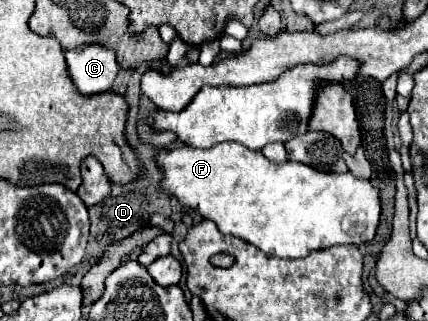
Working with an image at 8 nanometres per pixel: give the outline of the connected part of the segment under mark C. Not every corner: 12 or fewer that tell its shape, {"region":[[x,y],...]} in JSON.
{"region":[[101,45],[67,51],[69,75],[83,95],[109,91],[119,73]]}

